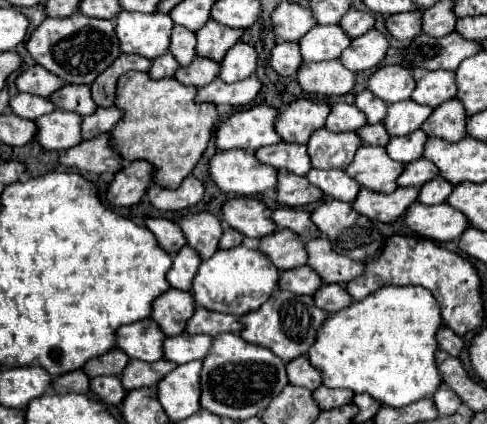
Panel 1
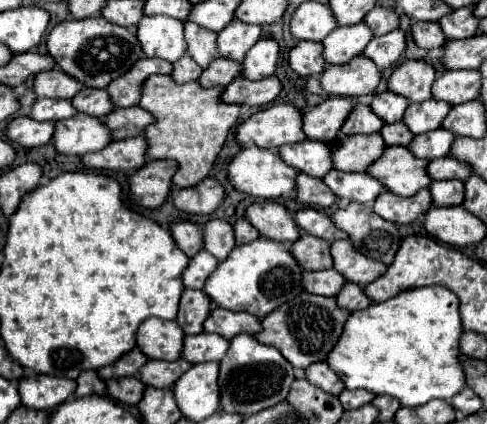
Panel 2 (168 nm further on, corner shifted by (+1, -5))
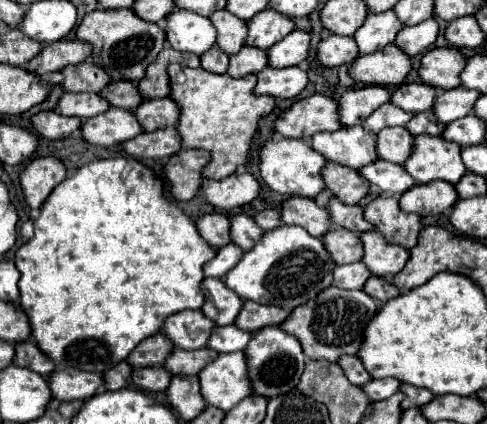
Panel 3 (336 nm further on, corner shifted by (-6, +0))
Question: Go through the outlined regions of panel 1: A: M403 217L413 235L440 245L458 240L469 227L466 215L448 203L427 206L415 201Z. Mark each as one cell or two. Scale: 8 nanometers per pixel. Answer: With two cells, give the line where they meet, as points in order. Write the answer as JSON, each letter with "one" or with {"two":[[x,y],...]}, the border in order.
{"A":"one"}

